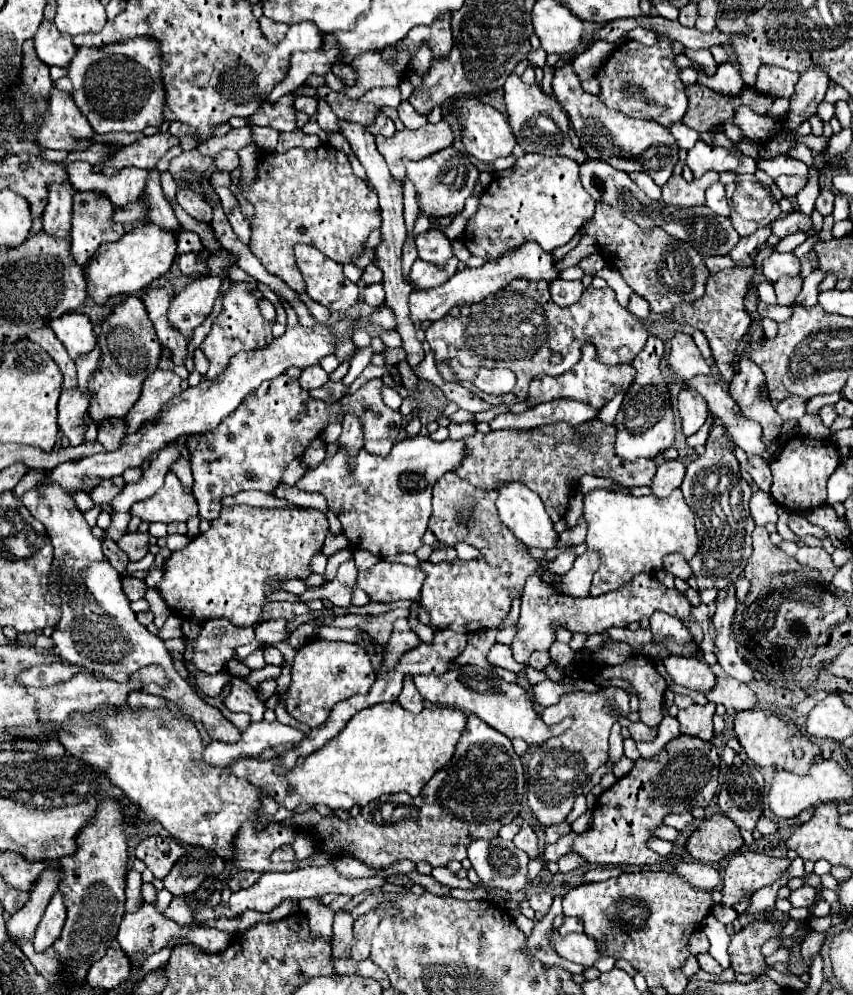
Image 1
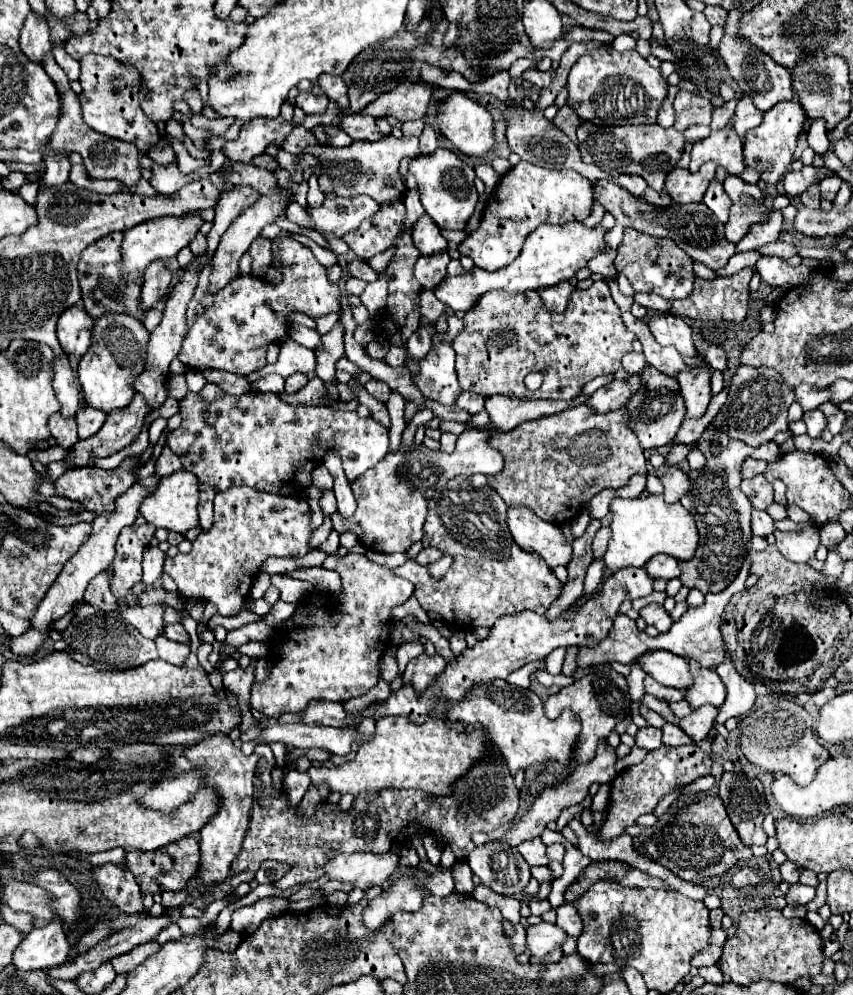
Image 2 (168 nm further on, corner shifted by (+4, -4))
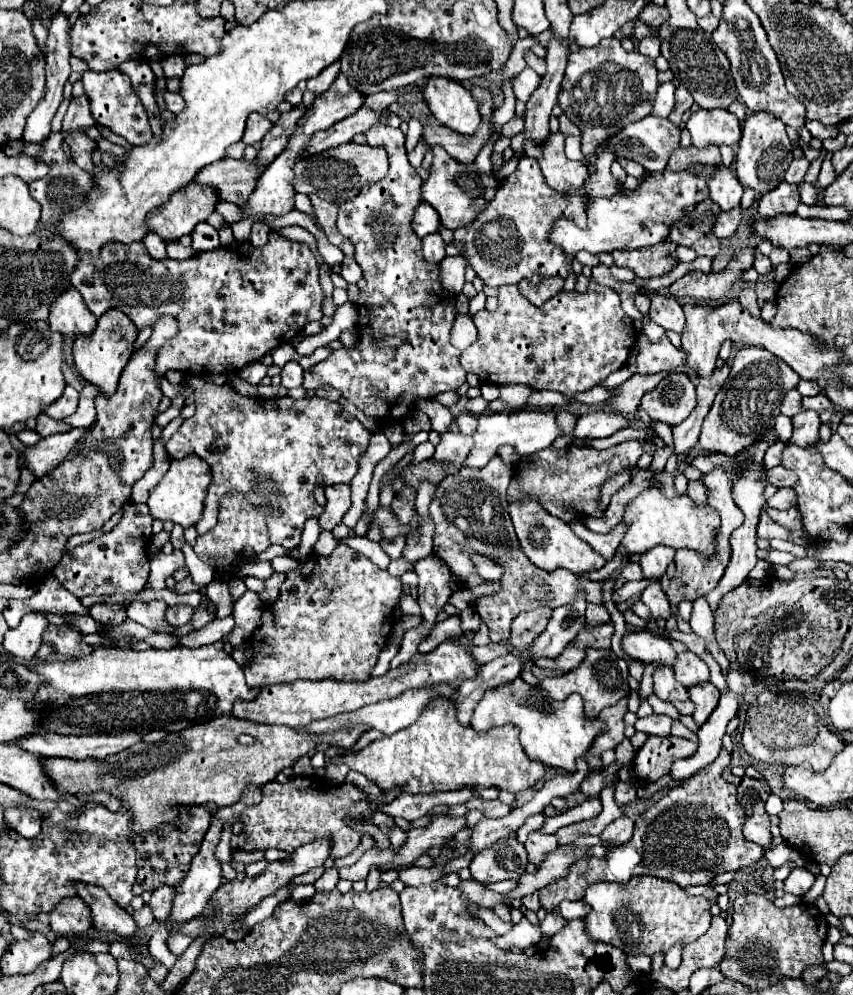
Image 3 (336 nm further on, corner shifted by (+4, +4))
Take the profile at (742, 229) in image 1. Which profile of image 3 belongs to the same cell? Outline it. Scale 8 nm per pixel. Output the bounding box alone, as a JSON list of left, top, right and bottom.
[714,207,742,239]

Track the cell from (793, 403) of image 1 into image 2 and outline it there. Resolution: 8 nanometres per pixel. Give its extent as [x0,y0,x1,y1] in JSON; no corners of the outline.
[794,385,832,411]

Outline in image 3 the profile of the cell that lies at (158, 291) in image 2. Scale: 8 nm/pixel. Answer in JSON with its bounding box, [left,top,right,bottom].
[144,233,168,261]

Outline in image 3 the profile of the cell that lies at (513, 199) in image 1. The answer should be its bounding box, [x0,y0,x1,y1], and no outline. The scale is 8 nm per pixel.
[454,155,586,287]

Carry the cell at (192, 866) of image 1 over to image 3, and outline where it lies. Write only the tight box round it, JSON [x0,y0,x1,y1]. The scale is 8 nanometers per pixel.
[150,885,176,921]

